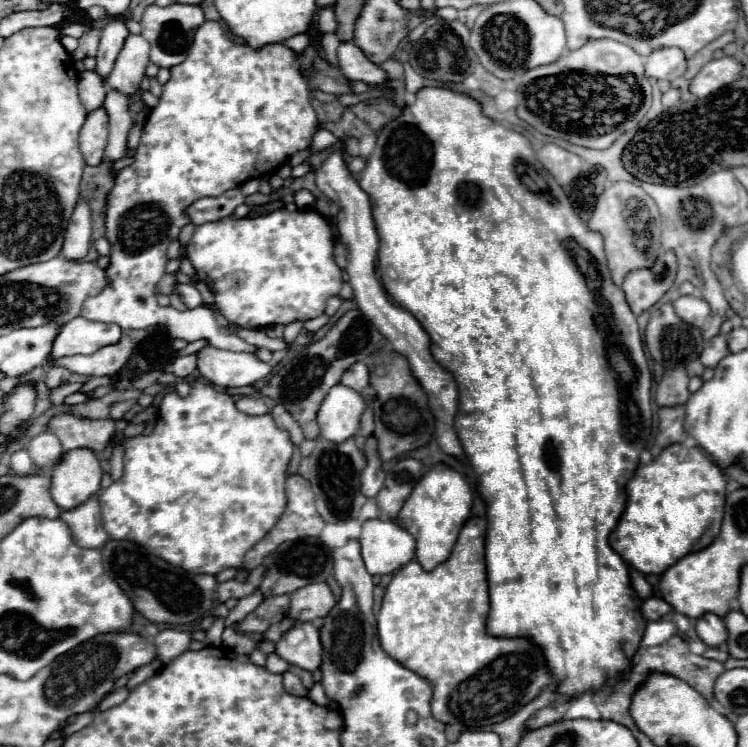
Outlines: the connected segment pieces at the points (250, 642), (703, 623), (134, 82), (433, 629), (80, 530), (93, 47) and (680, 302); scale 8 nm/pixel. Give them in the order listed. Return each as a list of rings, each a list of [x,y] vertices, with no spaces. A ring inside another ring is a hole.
[[[230,628],[224,630],[222,638],[224,638],[224,644],[238,654],[250,654],[256,648],[256,640],[252,636],[246,636],[242,632],[232,632],[230,634]]]
[[[712,612],[696,620],[696,632],[698,632],[698,638],[704,640],[712,648],[724,646],[724,640],[728,640],[728,630],[724,626],[724,620]]]
[[[130,34],[116,58],[114,70],[106,78],[108,88],[118,90],[124,96],[134,96],[148,66],[148,52],[150,44],[142,36]]]
[[[470,518],[452,550],[452,556],[426,572],[412,560],[402,566],[390,580],[382,608],[376,616],[378,636],[384,652],[396,662],[416,672],[432,684],[434,706],[432,716],[444,724],[462,724],[466,728],[478,728],[502,722],[516,714],[524,704],[534,700],[540,690],[552,682],[548,668],[544,666],[544,656],[526,638],[492,638],[486,634],[488,616],[488,582],[486,582],[486,560],[484,560],[484,536],[486,520]]]
[[[94,496],[80,508],[62,512],[60,518],[70,526],[70,534],[80,548],[102,548],[108,542],[108,534],[100,520],[100,504]]]
[[[86,32],[86,34],[78,40],[78,48],[72,52],[72,58],[74,58],[74,60],[84,60],[84,58],[88,58],[88,56],[96,56],[98,40],[100,40],[100,32]]]
[[[680,296],[678,300],[672,302],[674,304],[674,310],[676,314],[688,322],[688,324],[696,324],[698,328],[702,328],[704,320],[708,318],[710,314],[710,306],[700,298],[700,296]]]

